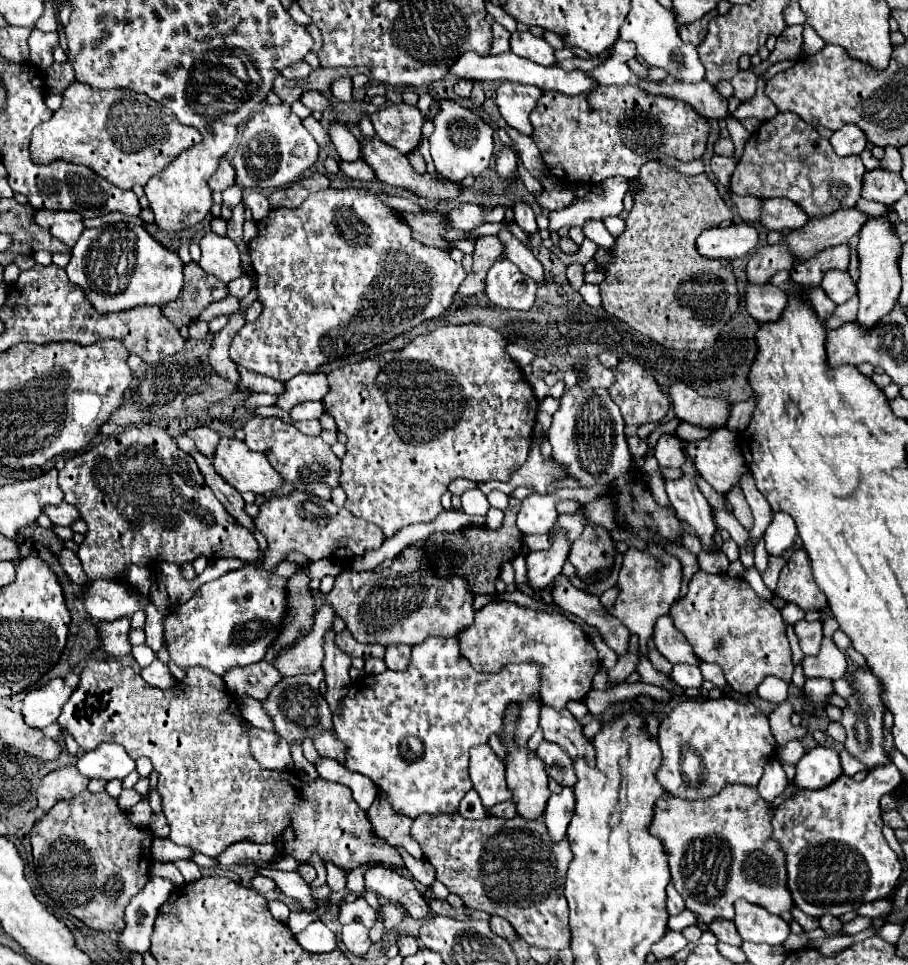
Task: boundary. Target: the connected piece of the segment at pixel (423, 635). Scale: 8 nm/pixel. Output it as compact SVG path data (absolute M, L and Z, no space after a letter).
M409 544L391 562L391 566L381 566L377 570L369 570L361 574L351 568L341 570L341 574L335 578L333 590L327 594L327 600L333 604L335 612L345 620L347 628L351 630L357 642L381 644L381 646L391 646L391 644L415 646L415 644L423 644L423 640L427 640L429 636L457 638L475 618L473 612L475 594L469 590L469 582L463 576L455 576L455 574L439 576L429 560L429 554L417 544Z

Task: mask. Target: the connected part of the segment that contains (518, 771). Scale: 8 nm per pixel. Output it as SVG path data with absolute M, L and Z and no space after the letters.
M511 702L505 710L505 718L503 718L503 730L499 732L499 740L501 744L507 748L507 758L505 758L505 766L507 766L507 784L513 790L513 800L517 802L517 812L527 818L527 820L535 820L543 814L545 804L551 796L547 782L549 776L545 772L545 762L535 754L535 750L527 750L527 746L519 746L517 744L517 722L519 722L519 712L521 712L521 704L519 702Z

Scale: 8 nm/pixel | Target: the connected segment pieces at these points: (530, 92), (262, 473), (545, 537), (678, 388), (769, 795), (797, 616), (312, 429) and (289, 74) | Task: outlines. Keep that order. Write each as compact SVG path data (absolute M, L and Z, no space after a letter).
M503 82L497 88L497 106L505 122L515 130L523 132L522 128L531 128L529 114L535 110L541 96L543 92L539 88Z
M221 438L219 440L217 452L213 454L213 466L241 494L253 492L255 496L259 496L259 494L269 496L269 494L273 494L275 490L279 490L285 484L283 478L277 474L277 470L269 464L269 460L263 454L257 454L257 452L249 450L245 446L245 442L237 440L237 438Z
M531 534L525 536L525 544L529 546L529 550L549 550L551 538L549 534Z
M683 380L669 382L669 396L677 418L683 418L691 424L705 426L705 428L723 428L727 424L727 418L729 418L727 400L701 398Z
M771 760L765 766L763 778L757 784L757 790L759 790L761 798L765 798L767 802L773 802L785 790L785 786L787 786L787 776L785 776L783 766L777 760Z
M785 604L785 608L781 610L781 614L783 614L785 622L795 624L797 620L801 620L801 618L805 616L805 610L803 610L803 608L799 608L797 604Z
M307 420L307 422L293 422L293 426L297 426L303 434L309 434L309 436L319 436L321 434L321 424L319 420Z
M301 60L295 66L285 68L285 72L281 72L281 74L285 78L303 78L309 76L312 70L312 67L306 61Z

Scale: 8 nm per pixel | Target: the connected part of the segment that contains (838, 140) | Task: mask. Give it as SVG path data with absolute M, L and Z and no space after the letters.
M845 124L843 128L833 132L829 142L839 156L851 156L851 154L861 154L865 150L867 138L857 124Z

